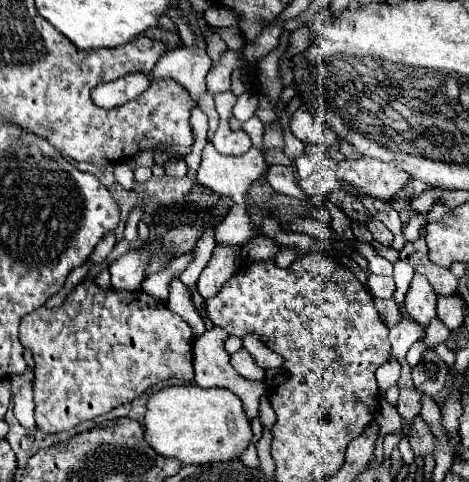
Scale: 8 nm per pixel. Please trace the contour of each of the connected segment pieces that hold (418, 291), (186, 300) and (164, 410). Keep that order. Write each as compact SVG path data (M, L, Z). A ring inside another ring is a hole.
M415 274L405 294L405 308L411 314L411 318L427 326L429 320L435 316L435 302L437 302L437 296L435 296L435 290L431 290L429 280L421 274Z
M173 280L171 284L171 290L169 290L169 298L167 298L167 308L177 312L183 320L187 320L195 334L203 334L205 330L205 324L203 324L203 318L199 316L197 308L193 306L193 300L191 300L191 294L187 290L185 284L181 284L181 280Z
M179 384L157 390L143 420L145 442L163 458L175 458L183 466L239 460L253 440L253 430L237 394L227 388L199 388Z

